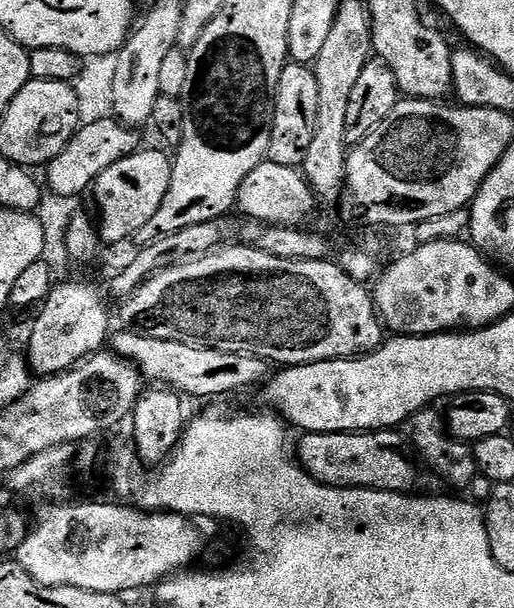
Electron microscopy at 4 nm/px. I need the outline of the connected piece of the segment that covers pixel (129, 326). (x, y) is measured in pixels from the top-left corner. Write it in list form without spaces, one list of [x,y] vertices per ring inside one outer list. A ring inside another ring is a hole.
[[[225,244],[219,249],[205,253],[202,257],[194,257],[180,262],[179,265],[171,265],[169,269],[163,269],[156,273],[146,283],[142,283],[129,297],[119,302],[120,310],[115,310],[114,317],[120,320],[119,328],[130,333],[141,333],[150,339],[166,339],[170,343],[186,343],[186,347],[206,347],[214,351],[230,351],[242,355],[254,355],[261,357],[263,361],[275,363],[277,366],[309,365],[319,361],[338,361],[351,359],[357,355],[371,353],[373,349],[379,349],[386,337],[386,330],[376,312],[376,302],[373,294],[368,293],[361,282],[351,278],[340,268],[335,260],[299,261],[298,259],[278,259],[278,255],[266,255],[266,251],[257,249],[251,244],[232,245]]]

